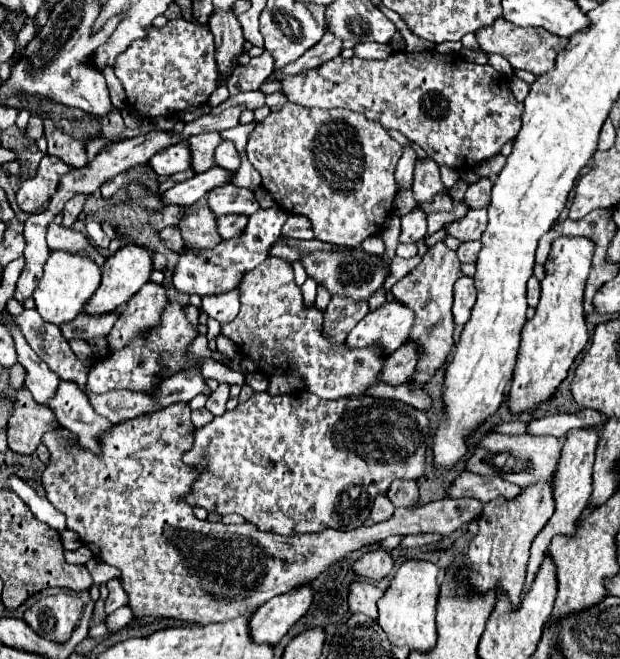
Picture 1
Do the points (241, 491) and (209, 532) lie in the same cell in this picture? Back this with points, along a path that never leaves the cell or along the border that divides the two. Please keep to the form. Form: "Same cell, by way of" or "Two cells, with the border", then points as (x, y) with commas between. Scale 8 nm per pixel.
Two cells, with the border (246, 522), (252, 523), (253, 525), (255, 525), (257, 529), (260, 529), (262, 532), (271, 532), (277, 535), (295, 536), (309, 533)

